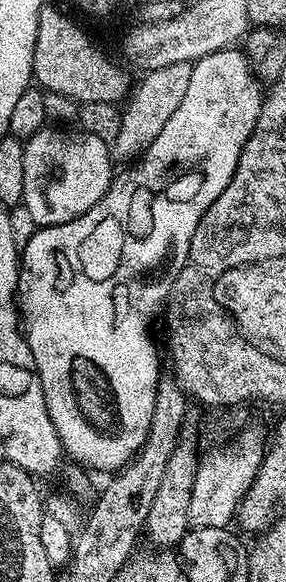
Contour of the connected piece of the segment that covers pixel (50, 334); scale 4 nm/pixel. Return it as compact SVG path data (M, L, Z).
M228 49L209 53L205 57L196 59L191 64L192 73L189 76L189 89L185 93L178 109L169 117L157 139L149 145L148 149L138 161L132 162L130 166L114 176L111 180L111 187L81 217L77 217L68 223L53 225L52 227L39 227L29 237L28 243L21 247L21 258L19 261L19 290L17 302L19 304L19 317L24 335L27 337L27 344L33 353L33 361L37 365L37 373L41 377L41 385L45 393L45 403L49 409L49 415L57 429L57 435L61 441L64 452L72 455L76 464L95 471L107 471L114 473L119 468L135 458L137 452L145 445L149 427L153 421L153 401L157 401L157 385L161 368L159 368L159 351L151 340L151 318L164 310L168 302L172 287L179 272L183 270L189 245L193 241L193 233L197 233L197 225L201 217L221 197L225 185L233 177L233 173L239 164L239 158L243 152L244 145L249 141L253 129L257 125L257 117L263 108L265 98L265 87L258 75L255 74L251 60L239 49Z

